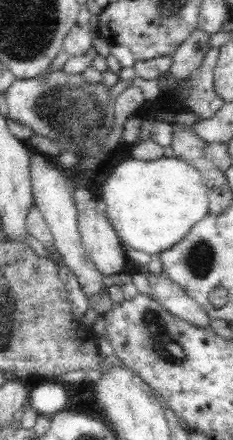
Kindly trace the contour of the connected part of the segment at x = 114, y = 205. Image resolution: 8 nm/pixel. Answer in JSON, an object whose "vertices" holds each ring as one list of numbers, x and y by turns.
{"vertices":[[161,157,154,161,125,159,101,185,101,200,107,204,106,217,117,232,122,245,149,255,160,254,179,243,187,232,209,212,208,190,197,167,175,157]]}

